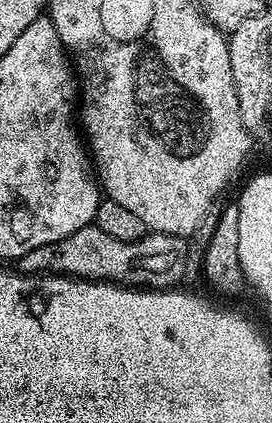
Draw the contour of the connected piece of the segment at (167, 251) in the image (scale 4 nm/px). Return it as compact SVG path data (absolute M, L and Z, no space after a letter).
M94 225L78 229L78 233L70 233L62 237L62 241L54 241L50 245L42 245L38 249L30 249L18 260L19 270L25 273L55 273L58 275L70 275L77 279L94 279L106 283L118 283L122 287L134 287L137 289L172 289L176 283L188 271L188 247L179 235L157 235L155 233L145 234L143 239L127 243L117 241L102 233Z

